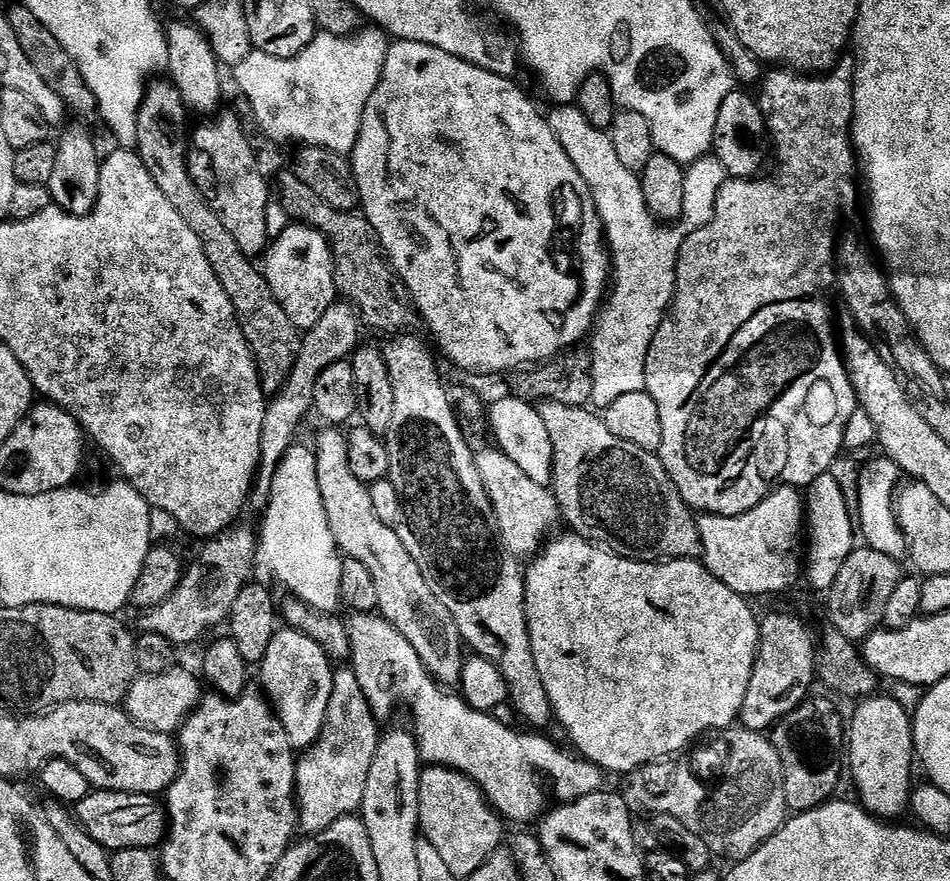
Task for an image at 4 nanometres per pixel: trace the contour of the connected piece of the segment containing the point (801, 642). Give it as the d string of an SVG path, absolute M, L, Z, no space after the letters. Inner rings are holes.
M772 612L760 620L760 648L756 652L754 670L750 674L750 686L746 686L746 698L738 717L739 727L749 728L751 732L767 733L775 728L777 722L786 718L805 700L809 699L812 683L818 680L818 636L800 616L792 612Z

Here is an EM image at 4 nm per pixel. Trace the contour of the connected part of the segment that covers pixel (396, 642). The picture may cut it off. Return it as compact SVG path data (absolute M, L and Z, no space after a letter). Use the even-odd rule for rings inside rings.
M357 612L355 614L349 615L346 620L346 627L348 629L348 646L350 649L350 667L352 673L358 678L358 686L362 688L362 694L366 696L366 702L370 706L370 710L376 717L377 721L384 722L392 716L392 711L395 710L399 704L405 704L408 707L408 712L412 715L411 727L414 729L414 735L416 737L416 745L420 751L420 759L425 765L428 766L439 766L441 768L450 768L453 772L460 772L463 776L469 776L472 781L480 789L483 790L484 796L489 802L491 807L495 808L496 815L503 818L509 823L514 822L516 826L528 826L528 823L535 823L546 811L548 805L546 806L546 796L540 785L536 782L536 752L540 758L541 764L546 768L551 768L554 771L554 784L552 786L555 796L559 799L559 803L565 804L570 801L576 801L578 798L586 798L586 794L594 794L595 792L605 791L606 784L604 784L604 779L606 779L606 773L603 768L598 767L594 762L590 762L586 757L579 754L572 753L560 748L558 745L554 744L548 738L536 738L535 733L526 732L526 735L522 736L516 731L507 728L500 720L495 720L497 717L495 715L489 714L487 712L479 712L470 707L469 704L465 704L463 699L459 695L453 694L451 696L451 691L445 690L439 682L437 682L430 673L426 670L426 666L422 666L422 660L418 658L418 654L414 654L414 646L410 646L410 642L406 642L406 638L402 638L402 634L398 634L398 630L395 626L386 619L386 617L379 614L369 614L367 612Z

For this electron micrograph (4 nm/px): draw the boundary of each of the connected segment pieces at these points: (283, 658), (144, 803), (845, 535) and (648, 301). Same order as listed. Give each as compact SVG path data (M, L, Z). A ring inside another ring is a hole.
M284 626L277 631L274 642L270 642L270 650L266 650L266 658L258 666L264 683L262 692L280 719L282 730L286 730L293 749L311 748L322 734L326 706L330 706L330 694L334 690L333 671L328 653L303 632Z
M89 791L82 802L74 805L74 815L94 838L104 848L119 850L121 848L151 848L165 839L166 836L166 808L163 803L152 798L134 796L130 792L102 792Z
M829 474L819 476L806 489L806 584L808 580L809 586L821 594L831 592L857 540L854 516L838 482Z
M575 106L556 108L552 113L550 111L547 113L546 119L550 130L554 130L554 138L562 142L562 150L566 150L570 162L574 162L578 174L582 174L590 190L592 201L604 227L606 247L610 253L610 291L607 293L606 303L597 315L594 331L590 336L594 378L591 407L603 410L610 406L610 402L623 398L625 394L645 391L646 354L650 350L650 342L654 342L658 326L664 320L664 313L672 304L672 295L676 289L678 254L682 250L686 232L685 229L676 228L680 226L665 226L650 214L642 198L639 175L626 170L626 166L618 162L618 153L614 150L611 135L603 128L590 126L590 121L586 119L586 114L582 114L580 108Z

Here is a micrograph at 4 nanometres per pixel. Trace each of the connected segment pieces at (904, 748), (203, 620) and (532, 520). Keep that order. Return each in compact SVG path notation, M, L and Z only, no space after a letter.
M877 694L861 700L855 705L856 713L850 716L850 727L846 732L846 764L850 776L856 779L856 792L859 803L873 816L885 821L896 822L900 815L907 813L912 799L912 764L914 768L914 749L912 747L912 716L896 700Z
M233 526L220 533L219 536L211 537L208 544L200 552L200 560L196 560L192 565L187 565L186 571L181 575L180 585L162 602L162 606L145 611L140 620L141 633L153 632L162 638L166 638L171 644L183 646L192 644L195 640L200 640L211 628L216 628L219 624L223 625L228 616L232 613L234 601L238 594L244 589L245 584L253 579L252 563L258 560L258 536L255 531L251 532L248 528Z
M498 447L476 448L473 460L482 480L483 490L491 502L492 518L497 531L497 540L503 551L512 558L528 556L532 558L540 552L542 545L549 539L552 527L561 523L560 507L551 487L538 486Z

